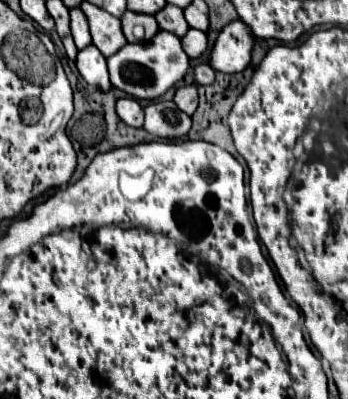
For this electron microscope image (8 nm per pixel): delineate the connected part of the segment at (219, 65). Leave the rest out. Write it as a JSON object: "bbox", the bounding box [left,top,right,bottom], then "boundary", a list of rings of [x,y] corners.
{"bbox":[209,21,255,73],"boundary":[[[233,21],[225,25],[211,49],[209,65],[213,67],[213,71],[219,71],[219,73],[243,71],[251,61],[253,41],[255,39],[251,31],[241,21]]]}

